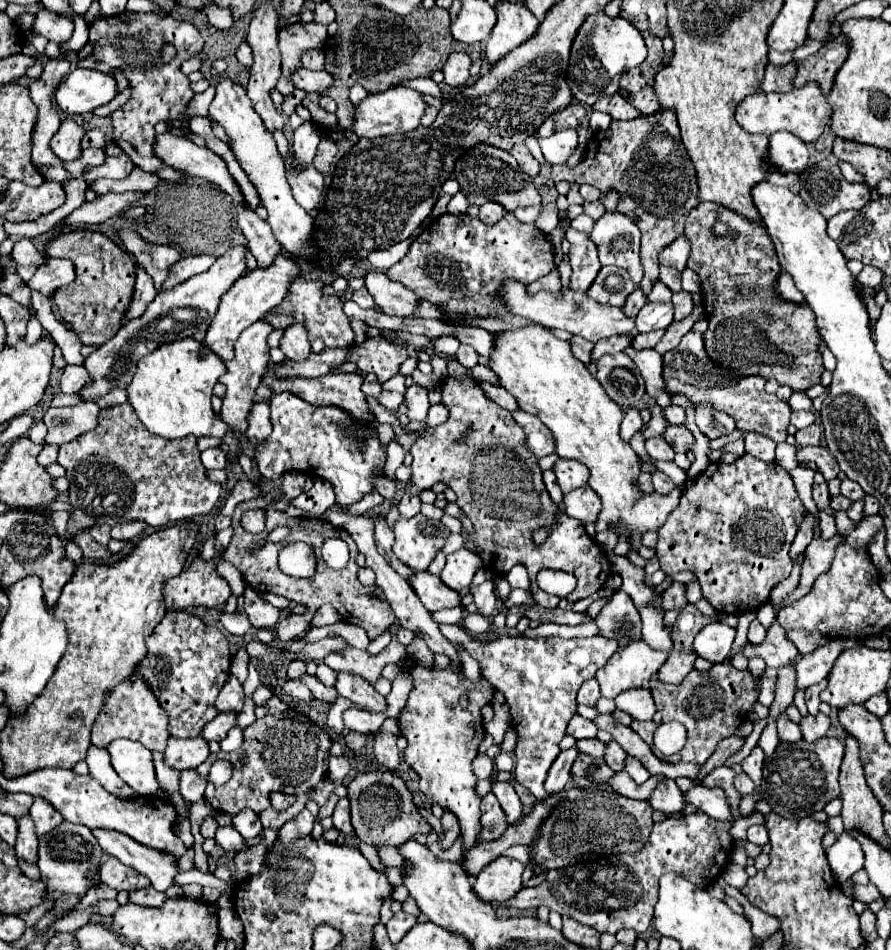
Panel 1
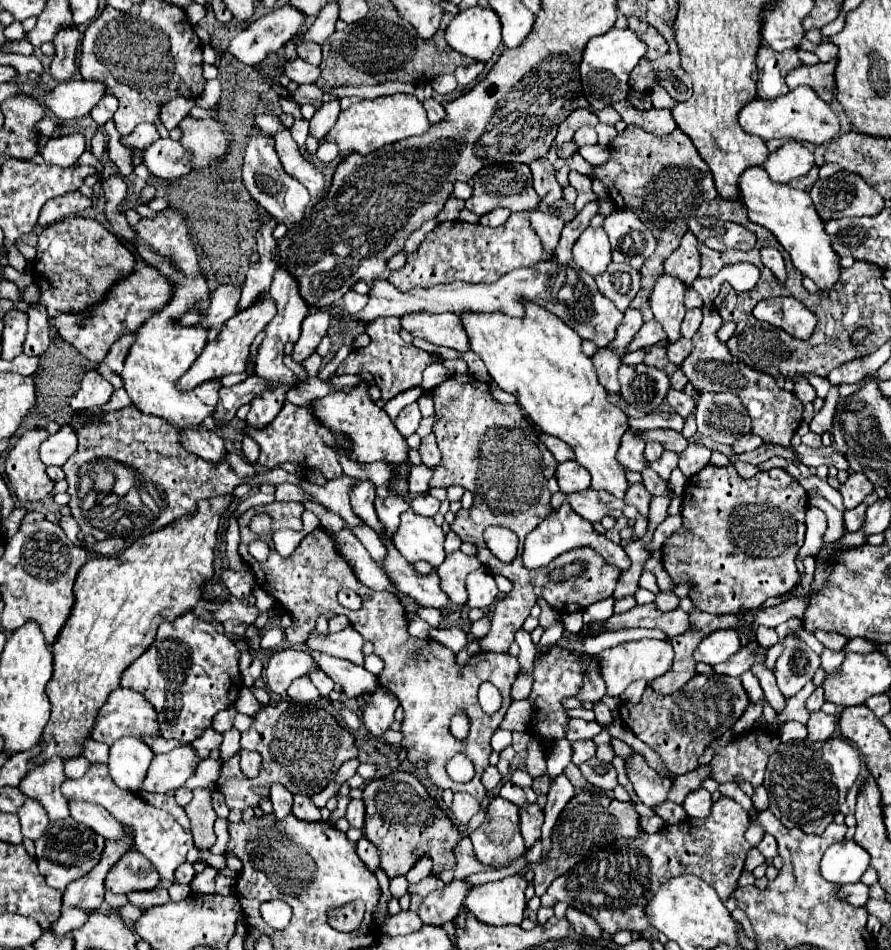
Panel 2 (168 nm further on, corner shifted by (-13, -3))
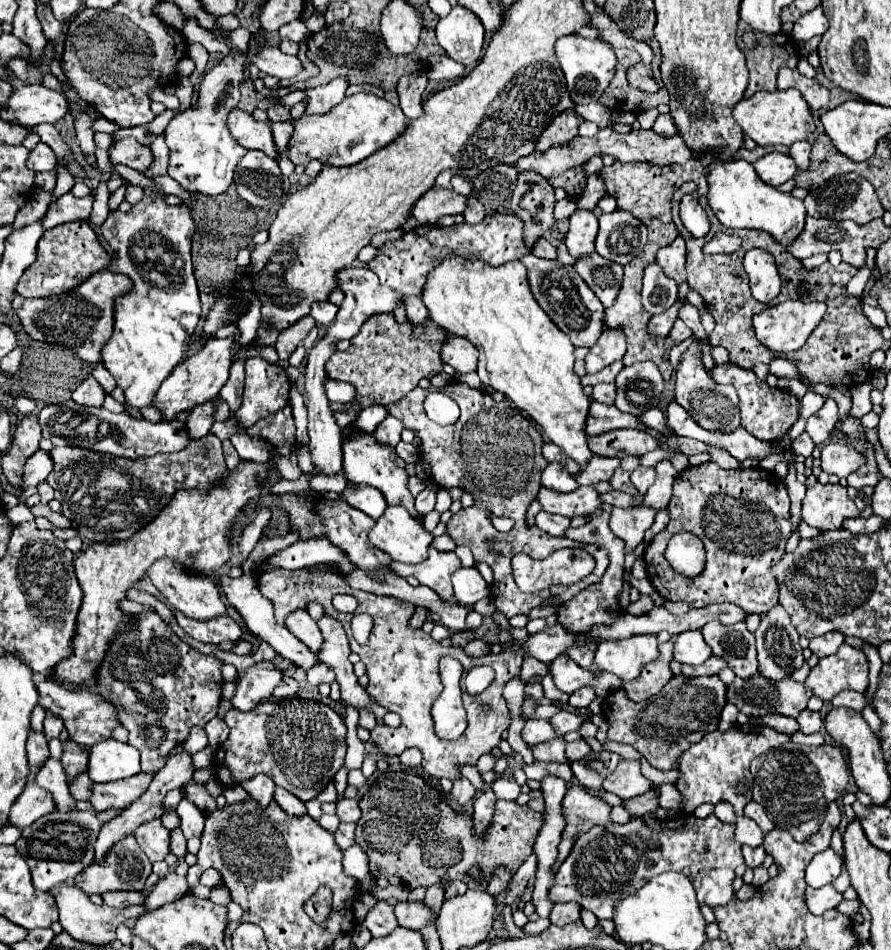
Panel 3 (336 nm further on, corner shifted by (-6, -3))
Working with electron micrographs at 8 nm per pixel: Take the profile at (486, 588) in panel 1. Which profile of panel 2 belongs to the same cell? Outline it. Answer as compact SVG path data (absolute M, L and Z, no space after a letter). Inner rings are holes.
M485 566L471 572L469 578L465 580L465 586L467 586L467 594L469 594L469 600L467 600L469 608L487 610L499 594L495 580L493 580L493 574Z

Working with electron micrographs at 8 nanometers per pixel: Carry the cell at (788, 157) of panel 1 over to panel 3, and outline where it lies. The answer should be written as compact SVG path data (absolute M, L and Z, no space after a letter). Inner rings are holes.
M770 152L762 156L760 160L754 162L754 170L770 186L780 186L786 180L794 178L796 174L796 162L792 160L790 154L780 154L780 152Z

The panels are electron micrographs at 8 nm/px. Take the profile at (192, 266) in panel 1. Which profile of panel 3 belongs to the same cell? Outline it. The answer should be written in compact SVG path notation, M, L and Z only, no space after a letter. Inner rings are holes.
M104 270L94 274L94 278L86 280L78 290L70 294L62 294L58 298L24 298L20 294L14 296L12 308L22 320L24 330L40 342L62 344L70 350L76 350L84 362L100 362L102 348L114 332L114 302L118 296L124 296L132 290L132 280L126 274L116 274L112 270Z

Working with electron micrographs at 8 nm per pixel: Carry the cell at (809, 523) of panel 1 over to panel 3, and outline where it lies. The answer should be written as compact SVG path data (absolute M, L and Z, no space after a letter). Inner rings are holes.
M816 484L808 488L802 500L802 520L808 526L822 530L836 530L846 518L858 516L860 510L848 498L846 486L842 484Z

